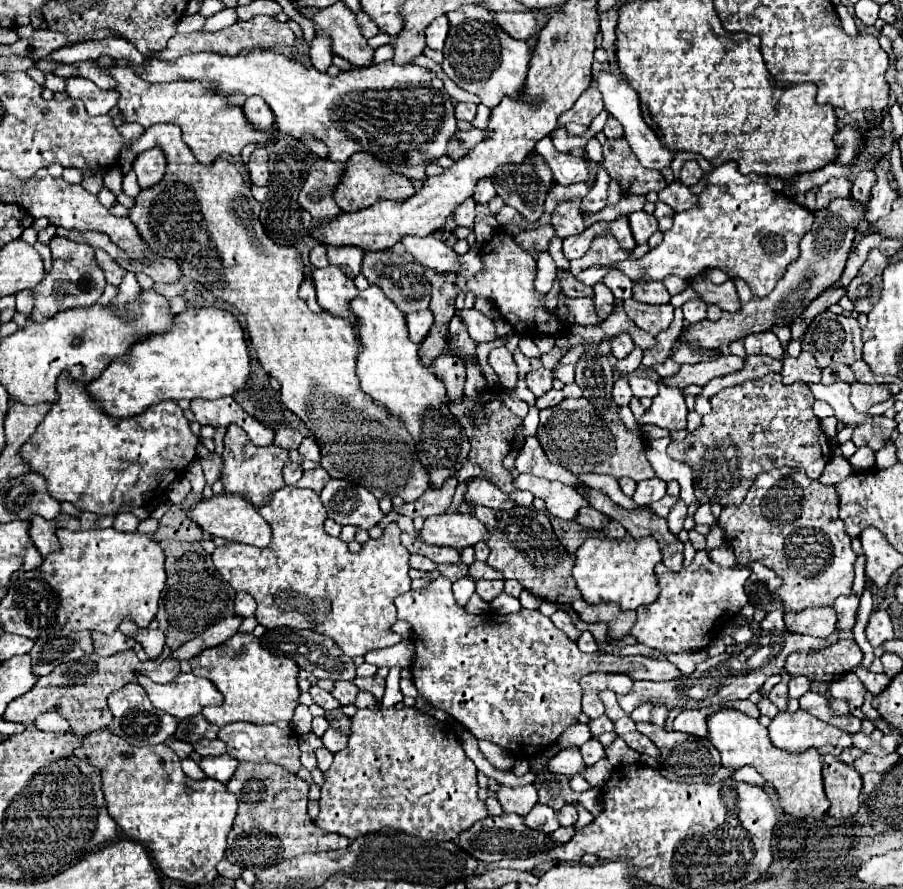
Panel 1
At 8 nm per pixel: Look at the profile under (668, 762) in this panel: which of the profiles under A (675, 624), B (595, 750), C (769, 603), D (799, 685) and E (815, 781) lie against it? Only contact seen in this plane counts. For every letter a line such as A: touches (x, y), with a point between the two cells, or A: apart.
A: apart
B: apart
C: apart
D: apart
E: touches (716, 749)

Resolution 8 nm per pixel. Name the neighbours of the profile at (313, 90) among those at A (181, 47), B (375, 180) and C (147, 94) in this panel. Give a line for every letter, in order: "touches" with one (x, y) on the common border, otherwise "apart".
A: touches (210, 52)
B: touches (369, 154)
C: touches (174, 80)

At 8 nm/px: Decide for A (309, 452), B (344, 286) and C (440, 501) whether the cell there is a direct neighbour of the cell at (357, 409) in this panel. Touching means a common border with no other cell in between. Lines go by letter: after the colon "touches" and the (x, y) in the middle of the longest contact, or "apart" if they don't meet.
A: touches (317, 444)
B: touches (343, 318)
C: touches (417, 498)

